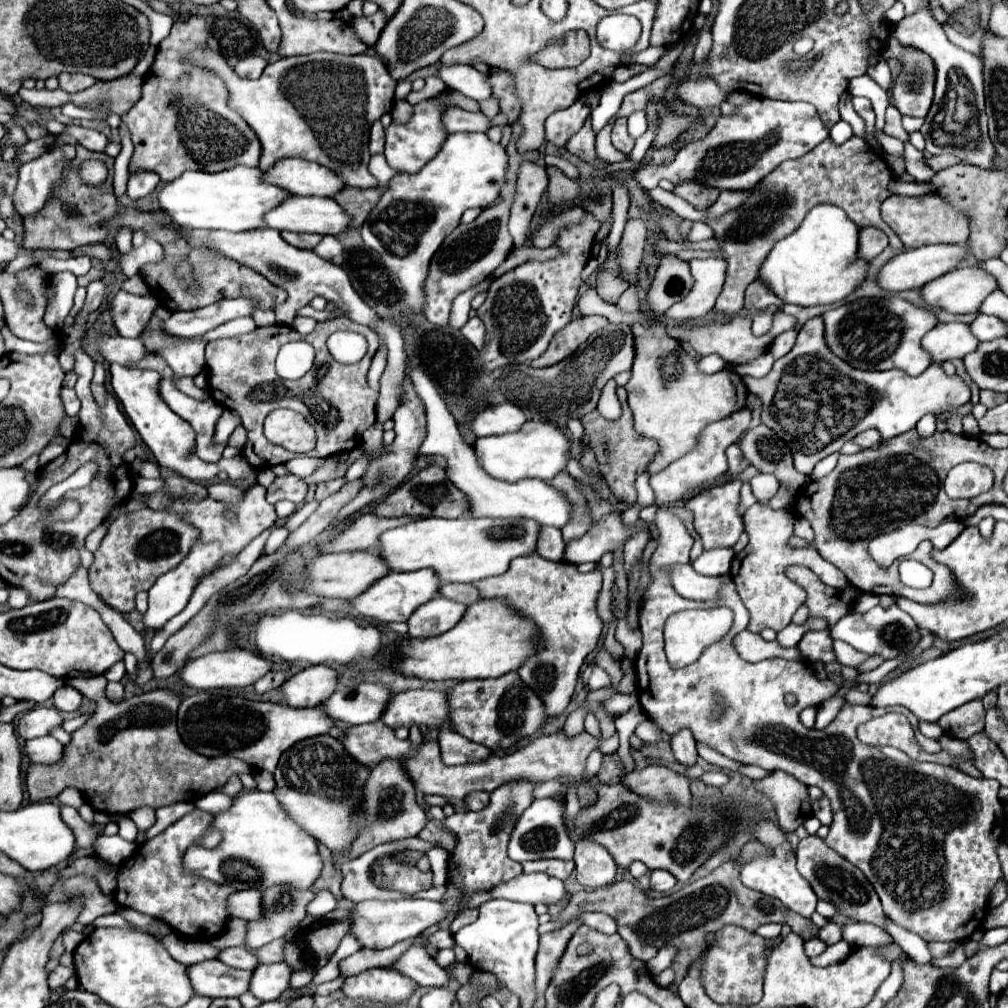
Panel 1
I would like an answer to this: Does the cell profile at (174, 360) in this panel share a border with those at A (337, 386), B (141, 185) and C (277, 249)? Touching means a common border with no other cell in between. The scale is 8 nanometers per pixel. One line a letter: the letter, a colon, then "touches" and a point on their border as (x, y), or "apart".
A: touches (204, 357)
B: apart
C: apart

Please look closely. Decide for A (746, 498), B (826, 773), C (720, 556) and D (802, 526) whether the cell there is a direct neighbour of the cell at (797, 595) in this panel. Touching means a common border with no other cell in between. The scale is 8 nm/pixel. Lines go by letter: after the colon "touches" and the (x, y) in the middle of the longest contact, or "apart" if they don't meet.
A: touches (749, 507)
B: touches (741, 599)
C: touches (730, 564)
D: touches (793, 525)

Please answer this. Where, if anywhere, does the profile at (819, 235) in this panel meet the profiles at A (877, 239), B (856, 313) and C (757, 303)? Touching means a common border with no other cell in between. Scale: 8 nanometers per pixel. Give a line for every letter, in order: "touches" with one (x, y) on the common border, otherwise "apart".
A: touches (858, 248)
B: touches (838, 302)
C: touches (771, 289)

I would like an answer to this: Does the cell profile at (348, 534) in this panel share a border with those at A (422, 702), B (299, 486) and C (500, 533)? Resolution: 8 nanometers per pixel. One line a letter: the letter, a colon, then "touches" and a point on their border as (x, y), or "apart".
A: apart
B: apart
C: touches (390, 529)

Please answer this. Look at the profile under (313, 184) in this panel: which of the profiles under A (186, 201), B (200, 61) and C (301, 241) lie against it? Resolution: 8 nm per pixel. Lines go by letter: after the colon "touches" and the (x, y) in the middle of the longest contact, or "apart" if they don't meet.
A: touches (276, 184)
B: touches (312, 161)
C: apart

